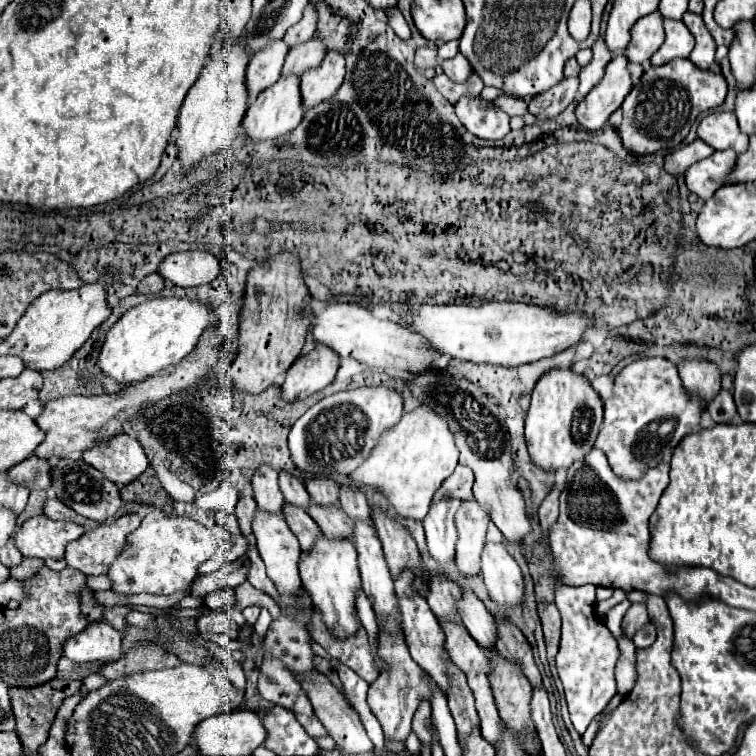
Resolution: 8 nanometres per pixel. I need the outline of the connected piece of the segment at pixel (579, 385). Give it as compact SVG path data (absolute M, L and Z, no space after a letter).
M572 368L548 370L536 382L526 414L526 444L530 458L544 470L568 470L574 460L582 460L592 450L600 424L602 400L588 378Z

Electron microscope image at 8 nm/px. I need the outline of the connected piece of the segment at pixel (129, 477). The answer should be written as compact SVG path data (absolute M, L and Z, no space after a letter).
M124 432L106 442L94 444L94 448L82 454L82 460L100 470L104 478L118 486L136 480L148 468L148 458L140 442Z

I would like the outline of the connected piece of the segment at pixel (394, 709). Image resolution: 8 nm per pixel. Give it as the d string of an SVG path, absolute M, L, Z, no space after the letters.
M378 620L376 638L378 638L376 652L378 652L380 660L384 662L384 668L382 668L380 676L370 684L368 704L370 704L370 710L374 712L374 716L378 718L378 722L382 724L384 734L390 740L406 740L412 730L408 726L412 724L412 716L418 708L418 702L420 700L430 701L432 684L426 678L427 673L412 660L400 628L396 628L396 624L392 624L392 620Z

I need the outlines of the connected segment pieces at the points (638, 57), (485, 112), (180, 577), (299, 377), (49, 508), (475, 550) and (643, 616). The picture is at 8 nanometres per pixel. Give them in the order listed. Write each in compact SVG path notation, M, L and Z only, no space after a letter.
M652 12L644 18L640 18L634 26L632 26L632 40L628 44L628 48L624 50L624 56L628 58L628 62L634 64L642 64L646 60L652 58L652 54L662 46L664 42L664 28L662 28L664 18L660 16L660 12Z
M462 96L454 108L466 130L482 140L502 140L510 132L510 116L480 96Z
M152 508L144 516L142 524L126 542L118 560L114 560L108 570L112 590L118 594L172 594L186 590L198 576L198 566L218 550L218 540L210 528L192 518L176 516L174 512L166 514L158 508Z
M314 348L312 352L296 358L292 368L288 368L286 380L282 384L284 400L306 398L314 392L324 390L338 372L338 356L330 348Z
M46 498L46 502L44 502L44 514L48 518L52 518L52 520L72 520L72 522L82 524L82 526L88 526L90 524L92 528L100 526L98 522L92 522L92 520L88 520L84 516L78 516L76 512L72 512L72 508L68 508L66 504L62 504L56 498Z
M464 500L456 512L456 564L460 572L472 576L480 572L480 554L484 548L488 516L476 500Z
M632 604L632 606L628 608L624 620L622 620L622 628L624 628L624 632L628 634L628 638L632 638L634 632L636 632L638 628L642 628L646 622L648 622L646 606L644 606L644 604Z

